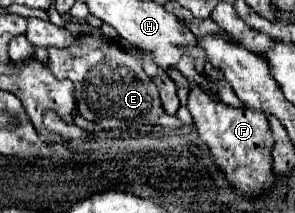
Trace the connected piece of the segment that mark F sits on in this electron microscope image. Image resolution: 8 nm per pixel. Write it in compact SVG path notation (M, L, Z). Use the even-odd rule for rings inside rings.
M192 84L188 94L188 110L194 118L200 138L210 148L214 162L226 174L228 182L242 194L258 194L272 184L272 134L266 114L250 108L234 108L214 100L200 84Z

